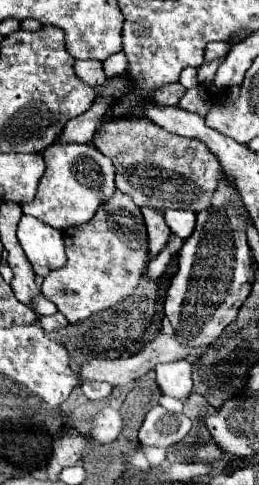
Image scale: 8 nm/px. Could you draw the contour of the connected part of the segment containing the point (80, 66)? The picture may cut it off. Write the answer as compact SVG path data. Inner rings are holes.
M75 61L73 69L75 69L75 75L79 75L81 81L91 87L101 85L105 81L103 63L99 63L99 61Z

